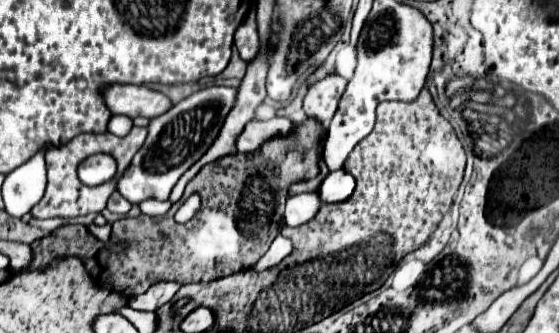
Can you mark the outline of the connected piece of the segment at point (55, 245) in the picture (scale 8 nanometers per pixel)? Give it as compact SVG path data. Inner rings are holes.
M308 118L294 134L288 138L274 138L254 154L230 154L218 162L206 164L190 182L190 194L200 194L202 200L196 216L186 224L176 224L174 212L178 204L174 204L164 216L152 218L140 214L138 218L122 218L112 224L110 238L110 244L126 244L122 252L110 252L108 244L92 238L86 226L60 226L32 244L34 262L30 270L44 268L56 256L76 256L96 282L98 278L102 282L112 282L114 290L124 298L146 292L152 282L210 282L248 270L264 256L270 242L280 232L282 208L290 184L318 176L318 142L322 134L324 126Z

